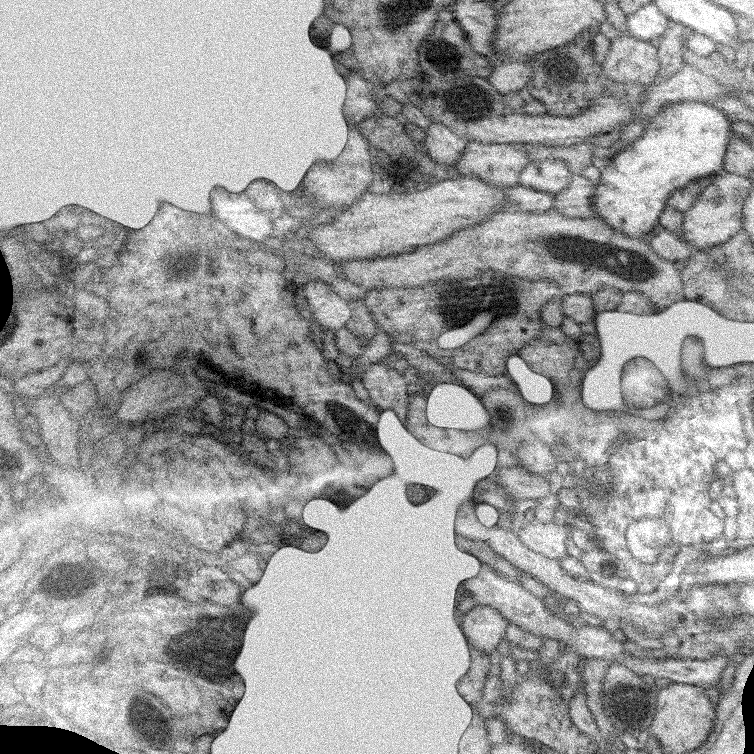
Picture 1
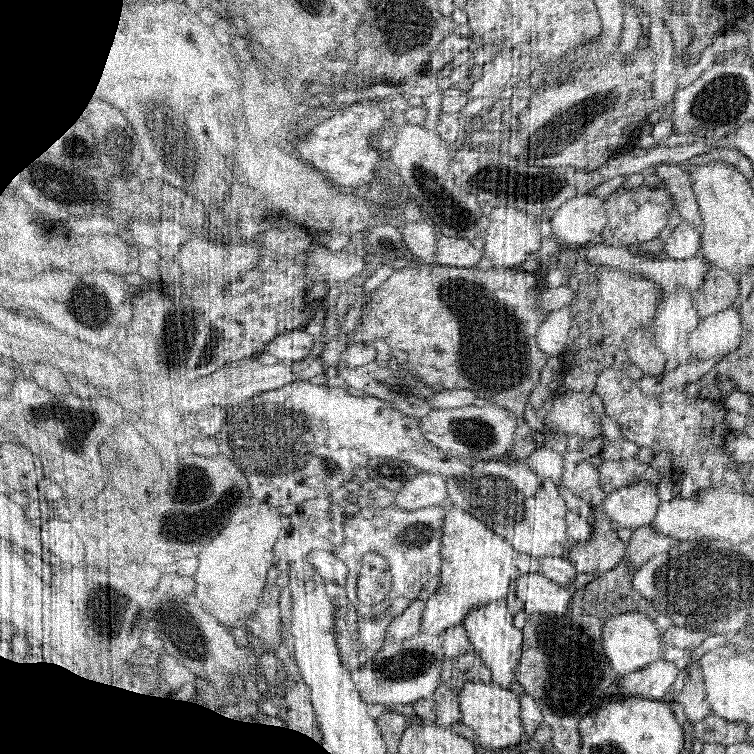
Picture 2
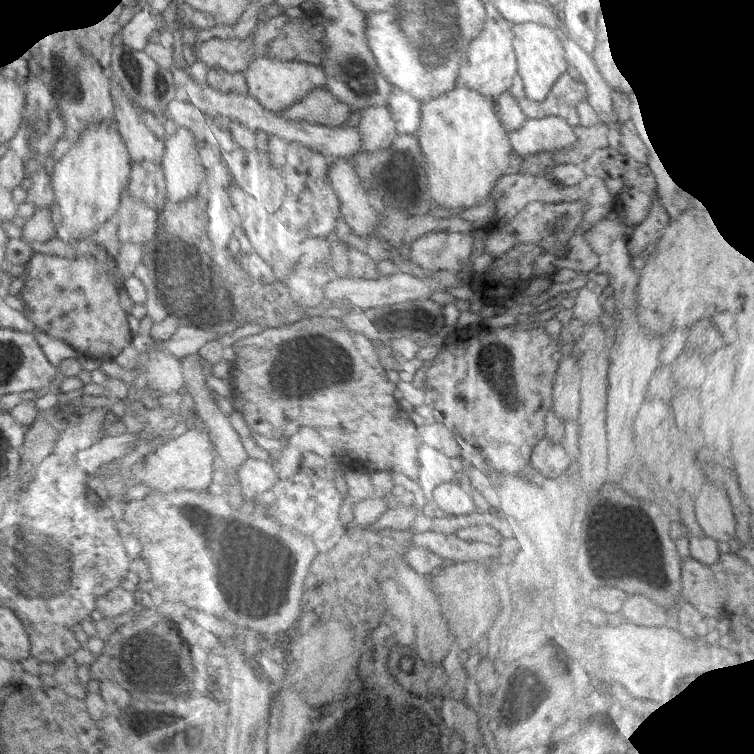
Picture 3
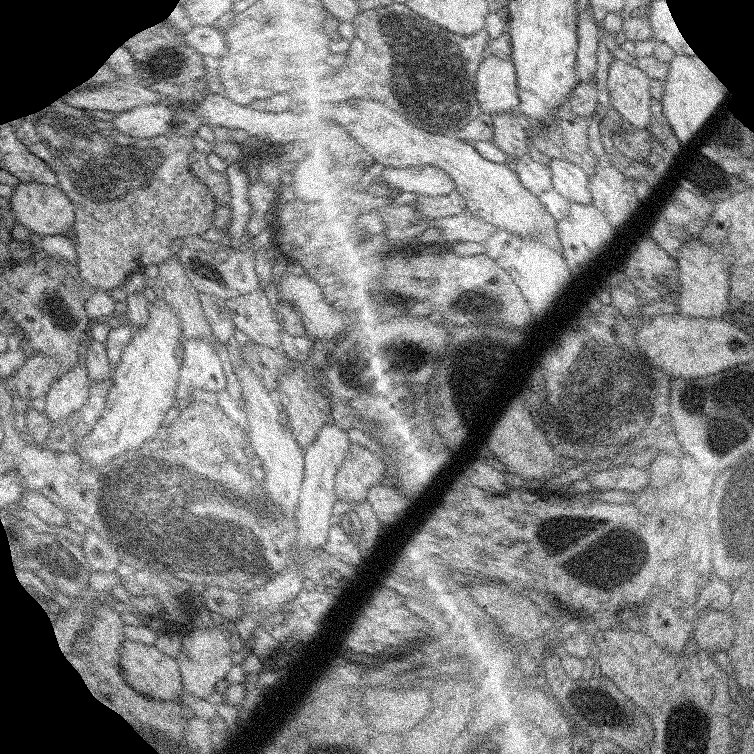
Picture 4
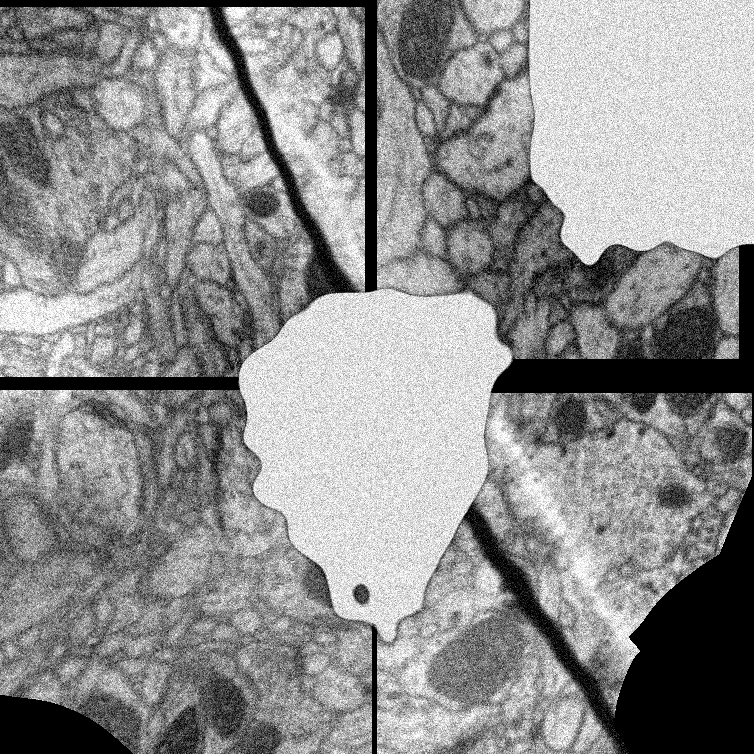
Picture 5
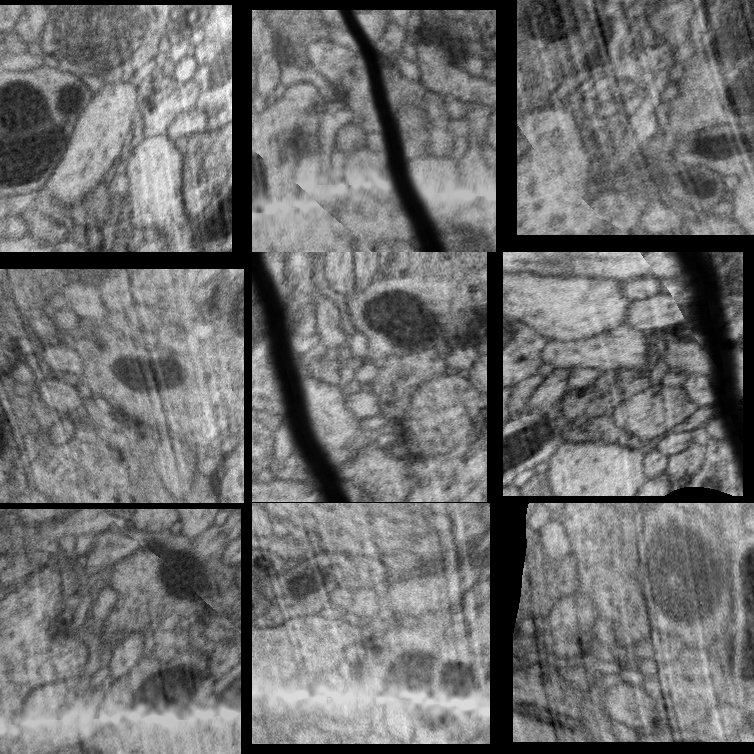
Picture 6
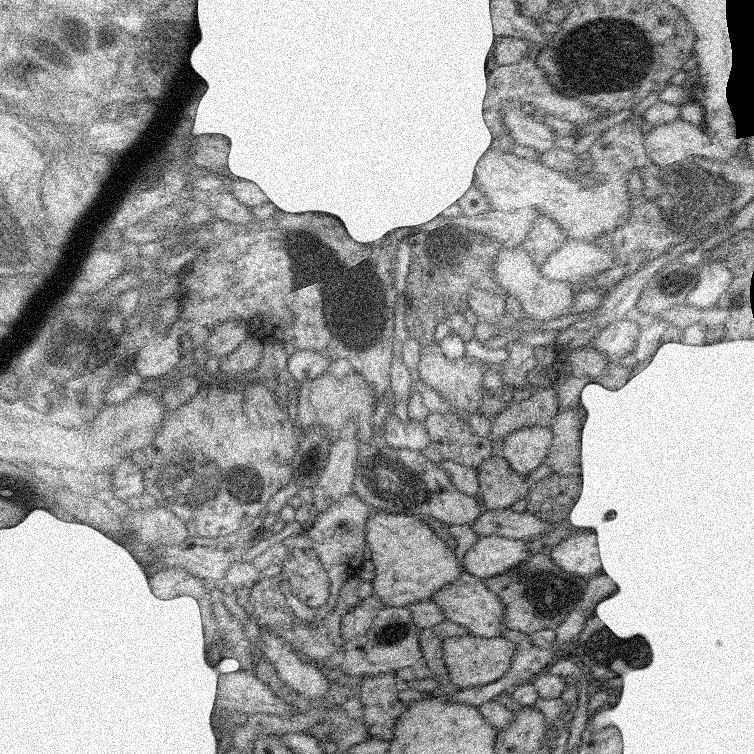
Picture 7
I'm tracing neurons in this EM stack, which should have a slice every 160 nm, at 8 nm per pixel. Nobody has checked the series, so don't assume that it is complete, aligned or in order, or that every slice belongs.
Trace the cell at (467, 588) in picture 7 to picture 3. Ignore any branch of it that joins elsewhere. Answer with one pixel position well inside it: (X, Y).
(492, 57)

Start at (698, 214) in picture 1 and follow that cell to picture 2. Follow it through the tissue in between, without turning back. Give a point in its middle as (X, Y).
(632, 641)

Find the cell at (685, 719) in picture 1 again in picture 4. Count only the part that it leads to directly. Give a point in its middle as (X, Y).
(42, 207)

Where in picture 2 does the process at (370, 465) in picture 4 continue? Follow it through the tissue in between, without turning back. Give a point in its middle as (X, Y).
(511, 239)

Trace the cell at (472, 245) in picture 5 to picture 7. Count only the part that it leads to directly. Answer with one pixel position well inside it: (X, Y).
(494, 555)

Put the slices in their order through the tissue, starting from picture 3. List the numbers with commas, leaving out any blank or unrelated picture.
3, 7, 2, 6, 4, 5, 1

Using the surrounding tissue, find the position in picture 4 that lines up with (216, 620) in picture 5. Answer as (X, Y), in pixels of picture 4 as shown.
(569, 666)

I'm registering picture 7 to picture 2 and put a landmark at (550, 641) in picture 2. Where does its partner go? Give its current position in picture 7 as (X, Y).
(505, 578)

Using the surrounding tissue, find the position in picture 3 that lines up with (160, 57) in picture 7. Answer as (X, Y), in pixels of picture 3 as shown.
(153, 681)

